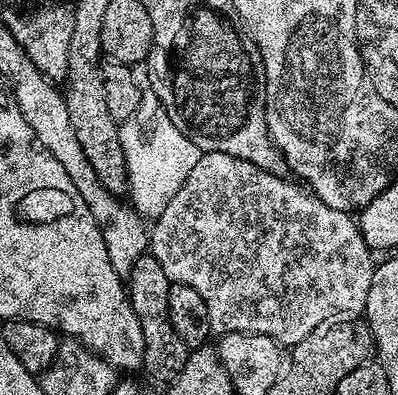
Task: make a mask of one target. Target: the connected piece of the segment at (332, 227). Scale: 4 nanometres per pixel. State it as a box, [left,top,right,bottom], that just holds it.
[150,152,374,348]

